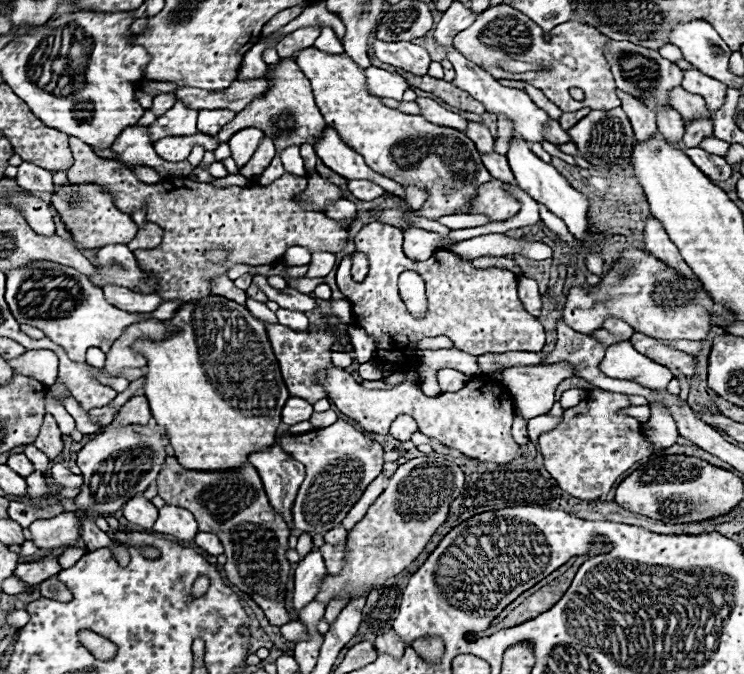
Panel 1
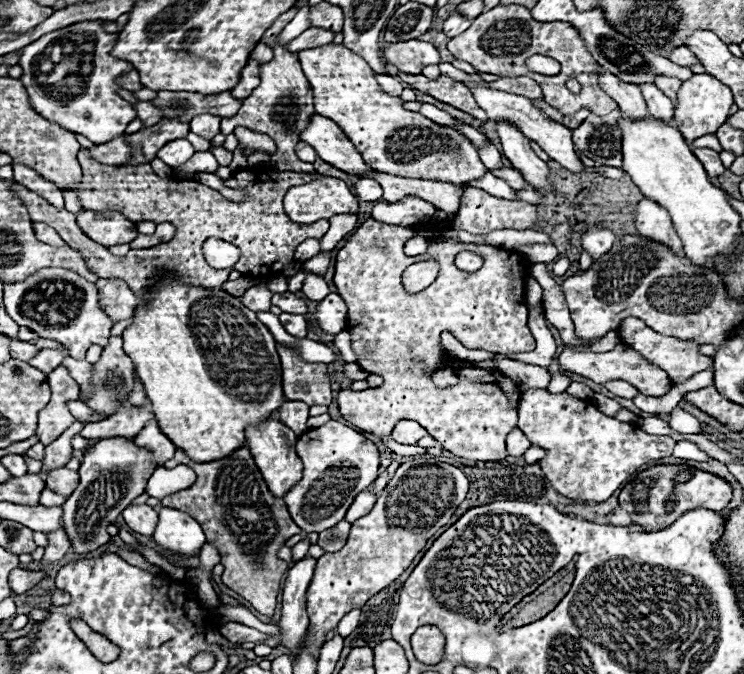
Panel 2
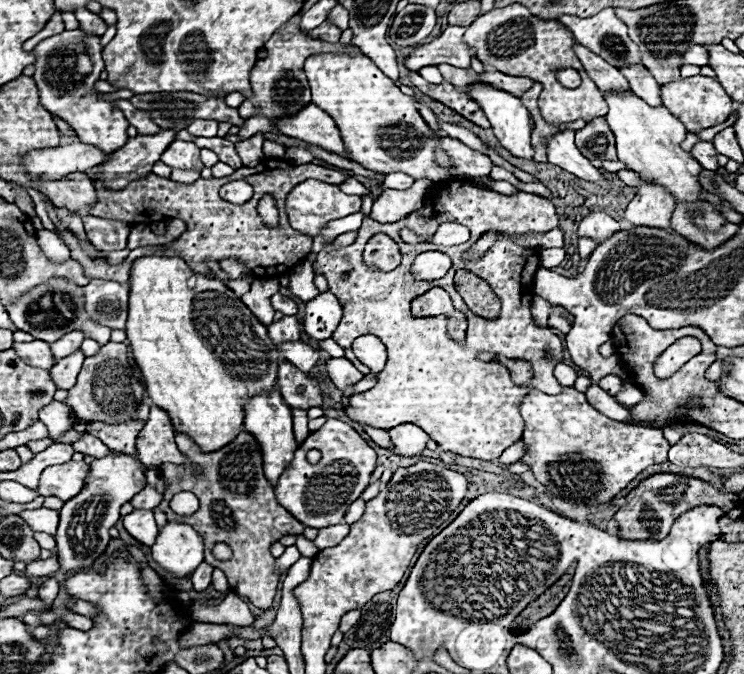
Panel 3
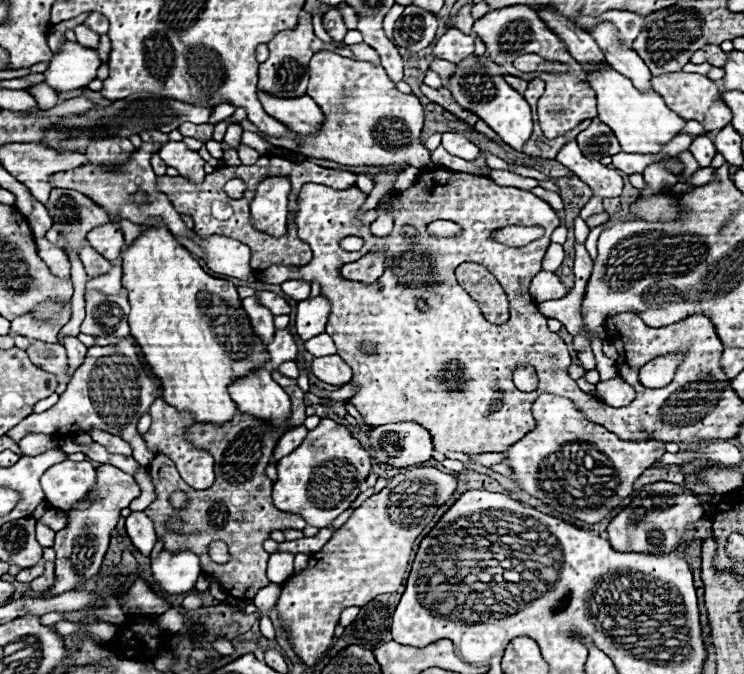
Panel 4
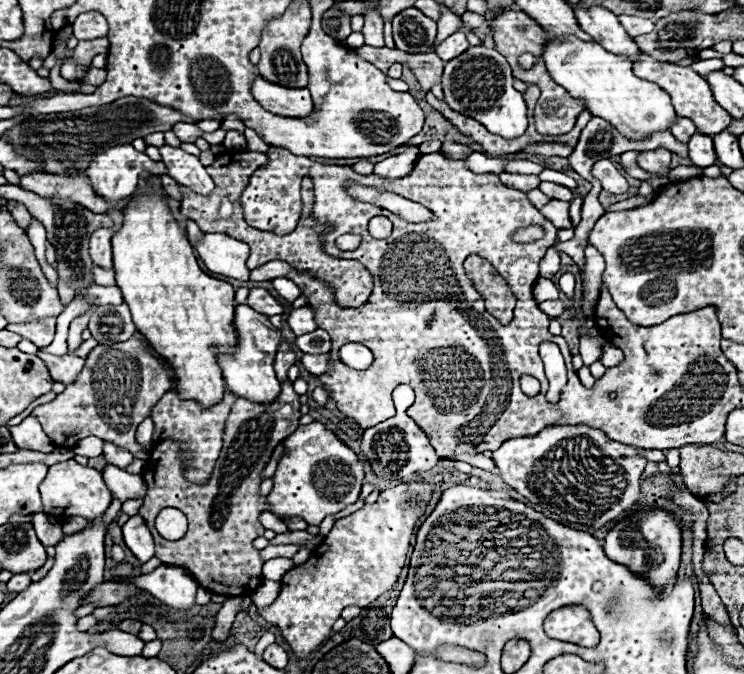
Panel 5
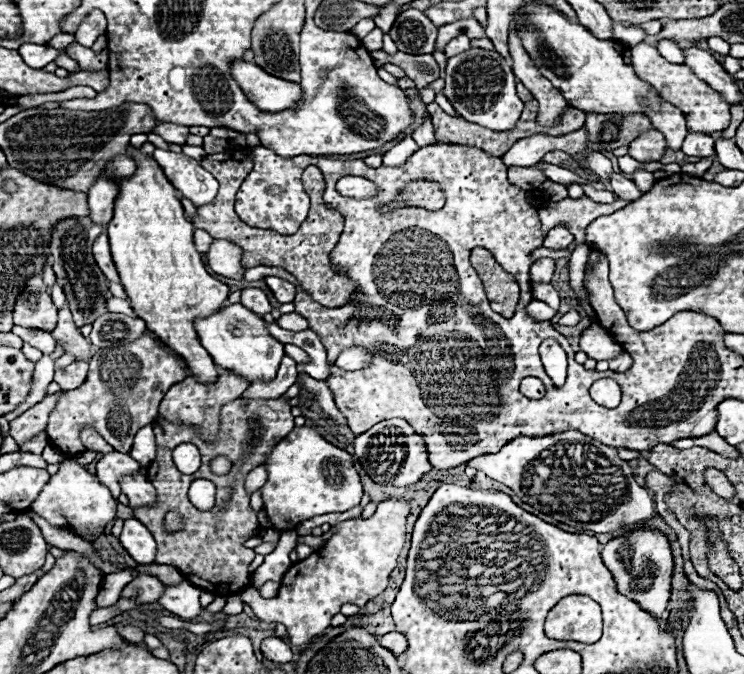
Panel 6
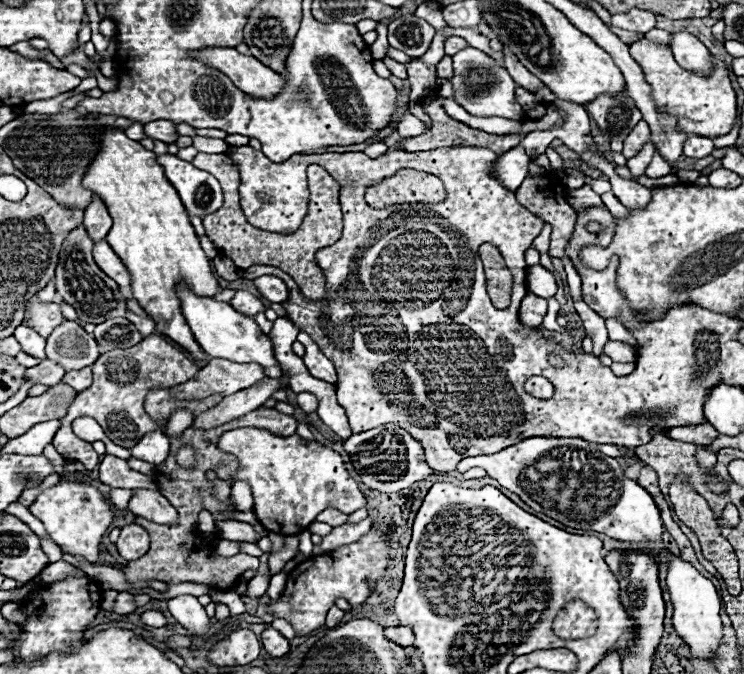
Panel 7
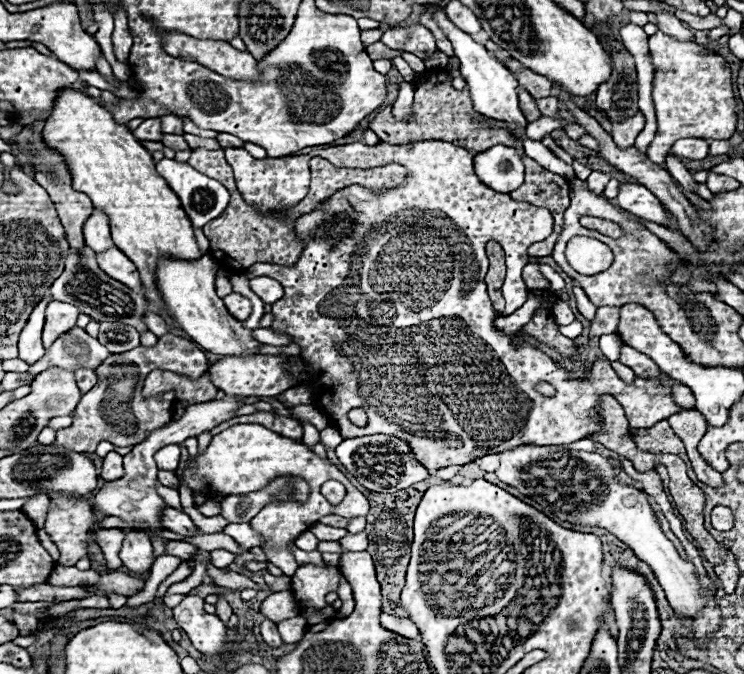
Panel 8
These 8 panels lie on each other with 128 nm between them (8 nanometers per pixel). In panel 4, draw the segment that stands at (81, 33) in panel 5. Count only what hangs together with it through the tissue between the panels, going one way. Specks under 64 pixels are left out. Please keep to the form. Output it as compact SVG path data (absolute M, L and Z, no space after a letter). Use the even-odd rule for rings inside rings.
M92 12L86 20L84 20L84 26L88 26L90 30L94 30L96 34L106 34L108 32L108 18L98 14L98 12Z

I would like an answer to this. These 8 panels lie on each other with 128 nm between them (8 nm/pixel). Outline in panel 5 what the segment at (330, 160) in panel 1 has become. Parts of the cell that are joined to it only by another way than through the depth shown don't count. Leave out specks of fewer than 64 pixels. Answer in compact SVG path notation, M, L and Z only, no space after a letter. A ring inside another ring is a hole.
M260 74L252 82L252 96L272 114L288 118L306 118L312 112L310 92L306 88L286 88L264 80Z

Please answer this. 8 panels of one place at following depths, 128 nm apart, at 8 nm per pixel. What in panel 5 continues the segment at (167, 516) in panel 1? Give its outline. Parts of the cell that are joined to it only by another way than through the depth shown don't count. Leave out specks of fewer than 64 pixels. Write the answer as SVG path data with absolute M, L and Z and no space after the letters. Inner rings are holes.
M162 564L154 572L130 580L174 610L190 610L196 604L198 582L180 566Z

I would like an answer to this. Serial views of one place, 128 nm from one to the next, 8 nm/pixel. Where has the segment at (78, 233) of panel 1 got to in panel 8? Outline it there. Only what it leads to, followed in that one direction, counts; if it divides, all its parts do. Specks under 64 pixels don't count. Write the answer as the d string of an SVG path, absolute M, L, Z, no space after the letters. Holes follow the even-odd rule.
M110 248L102 254L96 254L100 268L114 280L126 284L128 288L132 288L138 294L146 294L146 290L142 290L142 280L140 274L136 270L136 266L118 250L118 248Z

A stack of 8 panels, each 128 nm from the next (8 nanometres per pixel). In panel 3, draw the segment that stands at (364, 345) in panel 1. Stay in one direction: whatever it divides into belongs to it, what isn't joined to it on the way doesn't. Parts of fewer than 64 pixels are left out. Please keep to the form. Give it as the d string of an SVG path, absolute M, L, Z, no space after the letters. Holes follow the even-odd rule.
M332 338L320 340L320 342L318 342L318 348L320 348L322 352L326 352L324 356L330 356L330 358L344 358L344 350L342 350Z

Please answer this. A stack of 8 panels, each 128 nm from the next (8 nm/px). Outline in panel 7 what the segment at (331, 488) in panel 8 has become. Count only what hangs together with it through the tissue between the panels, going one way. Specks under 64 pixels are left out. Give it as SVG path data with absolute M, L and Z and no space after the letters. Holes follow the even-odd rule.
M326 508L326 510L320 512L318 518L316 518L316 522L326 522L326 524L330 524L330 526L342 526L342 524L346 524L346 520L348 520L348 514L342 514L342 512L336 510L336 508Z

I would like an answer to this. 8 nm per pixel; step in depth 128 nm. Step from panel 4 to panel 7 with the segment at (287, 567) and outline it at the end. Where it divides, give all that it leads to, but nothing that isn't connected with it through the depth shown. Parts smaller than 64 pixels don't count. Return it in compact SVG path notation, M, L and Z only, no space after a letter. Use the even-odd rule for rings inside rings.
M254 576L254 578L248 582L248 592L246 592L246 596L248 596L248 598L260 598L260 596L266 592L266 588L268 588L268 580L270 580L270 576Z

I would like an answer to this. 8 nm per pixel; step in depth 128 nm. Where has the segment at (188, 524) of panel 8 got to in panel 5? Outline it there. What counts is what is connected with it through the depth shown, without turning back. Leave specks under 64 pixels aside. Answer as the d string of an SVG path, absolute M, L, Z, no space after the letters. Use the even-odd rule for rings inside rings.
M106 466L102 470L102 474L104 474L104 482L110 488L112 496L118 498L120 502L124 502L128 498L136 498L136 500L144 498L148 492L146 482L142 480L140 474L130 474L116 466Z

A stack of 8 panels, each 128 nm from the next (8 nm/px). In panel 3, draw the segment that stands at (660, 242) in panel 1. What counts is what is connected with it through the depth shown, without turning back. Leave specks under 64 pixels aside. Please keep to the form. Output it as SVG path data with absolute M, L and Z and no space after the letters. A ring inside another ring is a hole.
M640 182L638 194L628 204L622 218L634 226L656 226L662 230L672 230L670 228L672 212L674 198L664 186L654 182Z

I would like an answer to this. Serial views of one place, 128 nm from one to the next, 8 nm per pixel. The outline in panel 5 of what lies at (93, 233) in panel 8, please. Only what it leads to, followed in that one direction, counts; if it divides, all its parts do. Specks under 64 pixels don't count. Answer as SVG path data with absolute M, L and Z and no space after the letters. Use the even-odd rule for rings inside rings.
M120 144L120 146L114 146L114 148L104 150L104 154L98 154L98 156L90 162L90 166L88 166L88 170L86 170L86 176L90 178L90 184L92 184L94 192L96 192L98 196L102 196L106 202L114 204L114 202L130 196L130 194L136 190L142 172L167 174L167 168L162 162L152 162L146 154L134 150L132 144Z

